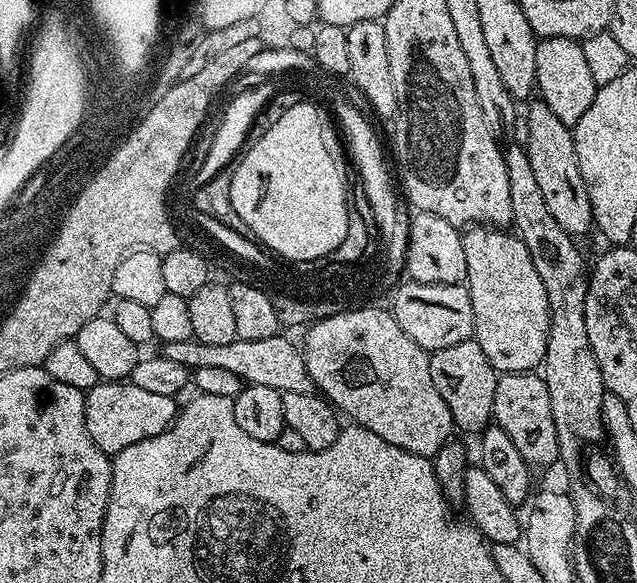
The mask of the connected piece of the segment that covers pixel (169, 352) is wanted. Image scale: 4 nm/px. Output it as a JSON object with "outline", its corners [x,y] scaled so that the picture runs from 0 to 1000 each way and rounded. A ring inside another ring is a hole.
{"outline":[[[446,573],[405,580],[400,587],[372,581],[367,587],[353,587],[349,593],[323,593],[323,587],[303,581],[292,587],[267,587],[256,592],[254,607],[267,614],[267,621],[279,621],[279,628],[292,628],[297,635],[317,628],[361,635],[361,642],[372,645],[385,660],[424,662],[443,676],[487,676],[493,671],[487,635],[480,635],[476,602],[466,592],[463,597]]]}

